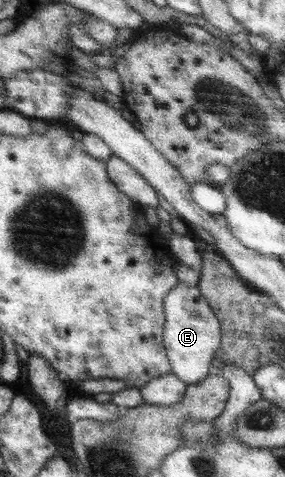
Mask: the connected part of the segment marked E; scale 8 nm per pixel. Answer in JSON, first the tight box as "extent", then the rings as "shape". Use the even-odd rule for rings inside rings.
{"extent":[163,281,221,385],"shape":[[[178,281],[164,297],[165,329],[163,344],[171,362],[172,373],[189,385],[204,380],[209,374],[210,362],[215,362],[220,347],[221,324],[201,290]]]}

